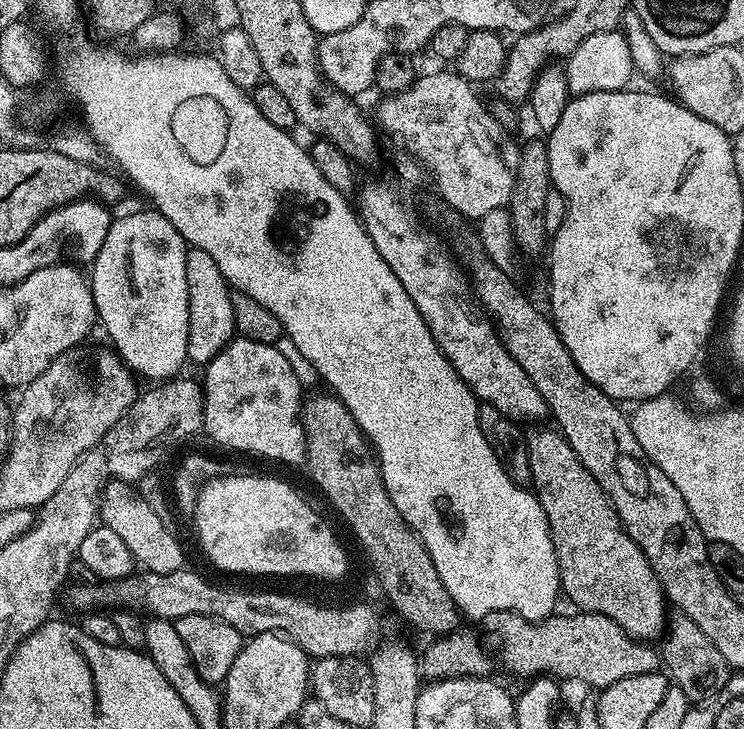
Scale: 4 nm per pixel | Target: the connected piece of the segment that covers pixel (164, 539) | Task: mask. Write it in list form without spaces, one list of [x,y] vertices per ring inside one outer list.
[[[108,480],[98,501],[99,519],[103,527],[114,530],[114,534],[118,534],[118,538],[126,542],[130,554],[143,571],[174,574],[185,567],[184,548],[180,545],[179,538],[164,525],[163,518],[152,509],[151,502],[143,500],[136,490],[133,485],[122,480]]]

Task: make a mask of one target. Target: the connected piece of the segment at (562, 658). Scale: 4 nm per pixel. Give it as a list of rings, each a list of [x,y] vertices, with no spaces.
[[[573,611],[573,616],[553,614],[535,622],[522,618],[517,612],[500,614],[496,620],[496,632],[500,635],[500,660],[516,676],[539,678],[545,674],[564,680],[581,680],[595,690],[603,690],[622,678],[634,678],[638,674],[650,674],[661,667],[661,653],[651,643],[635,640],[618,622],[610,622],[602,614]]]

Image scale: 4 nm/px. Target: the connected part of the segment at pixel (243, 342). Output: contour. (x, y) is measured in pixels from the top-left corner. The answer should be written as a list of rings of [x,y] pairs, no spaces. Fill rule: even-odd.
[[[234,338],[203,369],[202,387],[204,389],[203,431],[216,444],[233,448],[236,452],[253,452],[268,460],[281,460],[284,464],[304,464],[306,438],[304,423],[300,420],[302,411],[302,385],[294,374],[290,362],[282,358],[275,344],[263,344],[243,338]]]

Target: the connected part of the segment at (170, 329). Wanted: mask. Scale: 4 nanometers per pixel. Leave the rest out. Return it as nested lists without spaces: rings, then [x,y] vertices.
[[[132,212],[129,216],[117,215],[112,221],[110,230],[106,230],[106,242],[102,242],[102,250],[98,250],[95,260],[90,265],[90,283],[92,297],[99,323],[104,324],[104,332],[112,339],[111,347],[124,365],[137,377],[152,380],[148,382],[163,382],[181,375],[180,367],[188,360],[188,287],[186,286],[186,258],[189,245],[184,243],[182,234],[167,220],[161,212]]]

